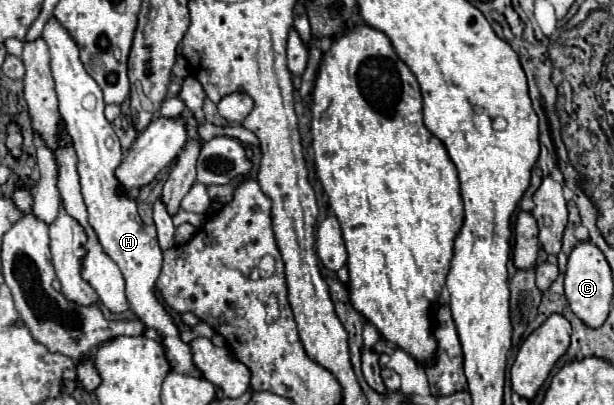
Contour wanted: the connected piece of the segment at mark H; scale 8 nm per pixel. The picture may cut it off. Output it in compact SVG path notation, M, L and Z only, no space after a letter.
M52 16L44 30L42 38L46 40L50 48L50 66L52 76L56 82L56 94L58 94L58 108L60 114L68 126L68 134L72 136L74 148L78 152L78 172L80 172L80 184L82 184L82 196L90 214L90 224L104 248L104 252L118 264L118 268L124 274L126 280L126 296L130 302L132 312L138 316L138 320L154 328L160 334L166 358L174 372L202 378L204 374L196 368L192 362L192 348L188 342L180 338L180 330L174 324L172 316L166 312L162 302L158 300L154 286L160 274L162 266L162 252L156 244L156 228L146 226L136 210L136 200L122 192L122 184L116 178L116 168L122 162L122 148L118 142L116 132L104 118L104 100L102 90L96 84L96 80L84 70L80 58L78 58L78 44L70 36L70 32Z

